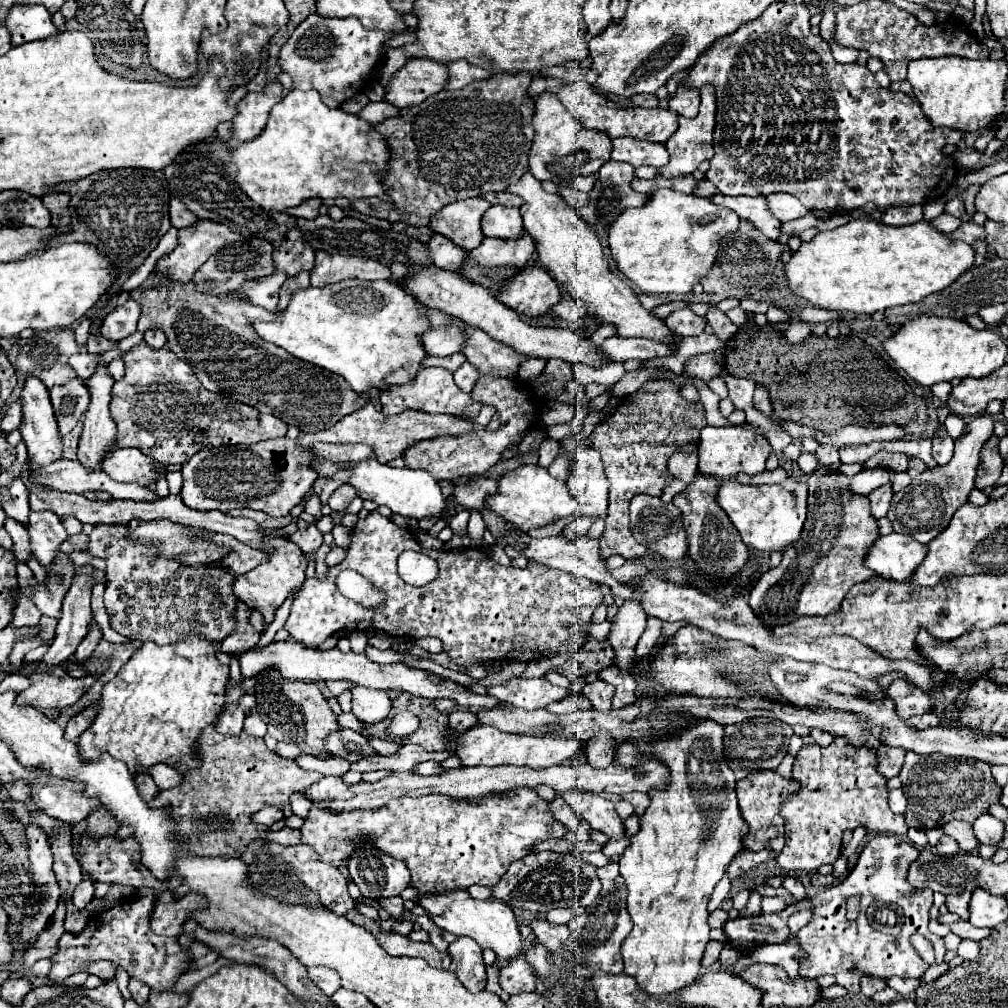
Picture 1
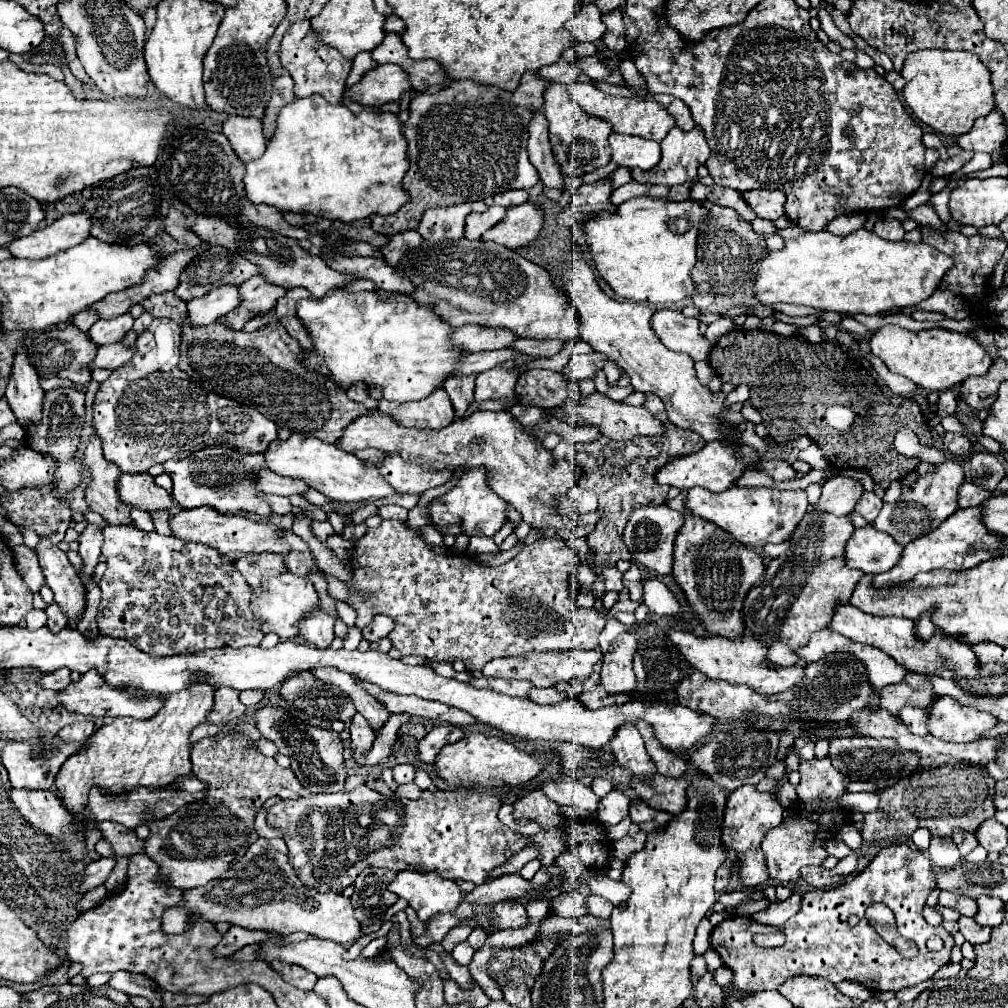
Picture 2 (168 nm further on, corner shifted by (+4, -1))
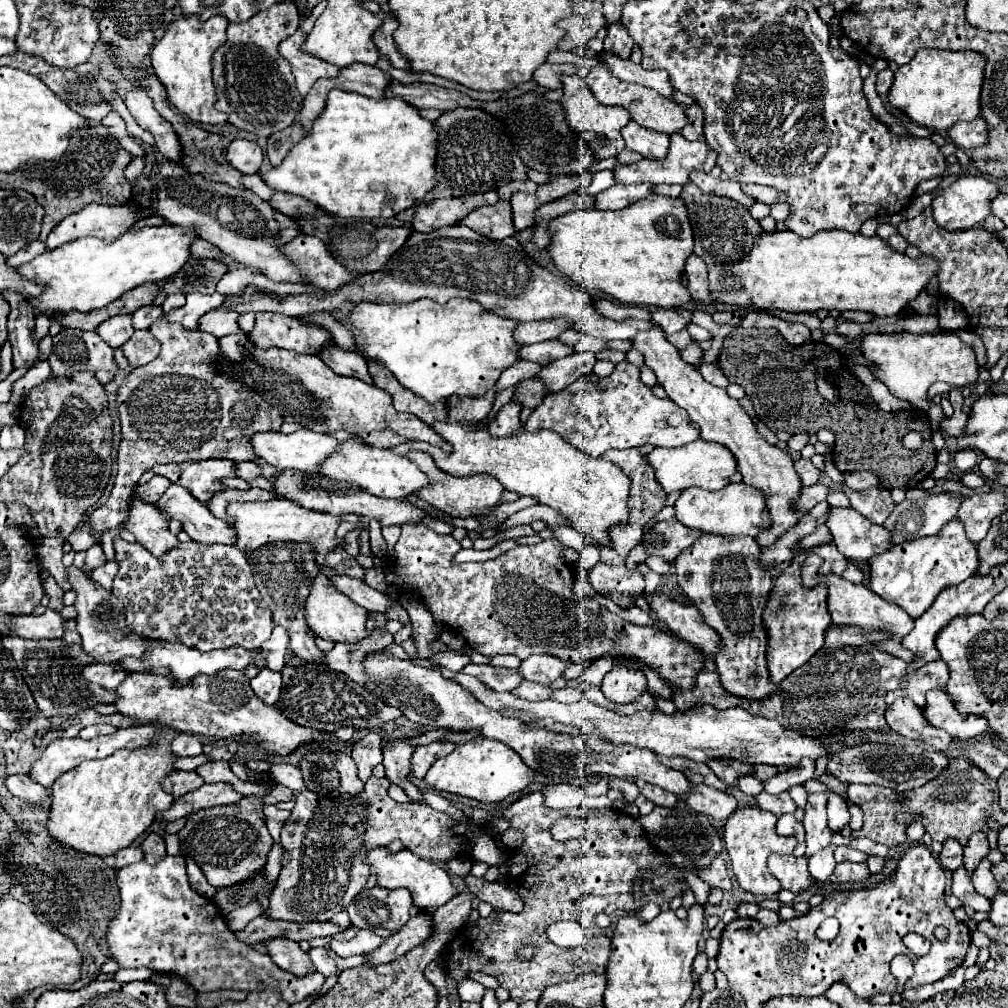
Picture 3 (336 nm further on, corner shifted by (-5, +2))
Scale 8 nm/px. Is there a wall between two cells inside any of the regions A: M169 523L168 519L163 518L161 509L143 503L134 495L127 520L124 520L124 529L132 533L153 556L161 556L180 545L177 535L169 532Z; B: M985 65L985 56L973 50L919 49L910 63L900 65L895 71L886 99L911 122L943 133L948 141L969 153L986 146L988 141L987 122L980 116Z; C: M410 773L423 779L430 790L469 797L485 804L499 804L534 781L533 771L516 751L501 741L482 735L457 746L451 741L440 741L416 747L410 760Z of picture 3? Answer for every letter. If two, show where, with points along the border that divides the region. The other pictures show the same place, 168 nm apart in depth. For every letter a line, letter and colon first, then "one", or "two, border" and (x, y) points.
A: one
B: two, border (979, 116), (970, 121), (955, 122), (944, 134)
C: two, border (456, 746), (453, 750), (435, 760), (424, 774), (423, 779)

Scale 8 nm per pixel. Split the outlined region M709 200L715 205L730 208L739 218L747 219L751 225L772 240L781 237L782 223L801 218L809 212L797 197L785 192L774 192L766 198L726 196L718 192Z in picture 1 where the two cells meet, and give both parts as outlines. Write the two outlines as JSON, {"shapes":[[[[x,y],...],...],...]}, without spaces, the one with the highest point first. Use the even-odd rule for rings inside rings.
{"shapes":[[[[718,192],[712,195],[709,200],[715,205],[730,208],[739,218],[747,219],[768,239],[778,240],[781,237],[781,223],[772,216],[772,213],[769,213],[765,198],[746,195],[726,196]]],[[[774,192],[767,195],[765,200],[769,213],[772,213],[781,224],[801,218],[809,212],[801,201],[790,193]]]]}

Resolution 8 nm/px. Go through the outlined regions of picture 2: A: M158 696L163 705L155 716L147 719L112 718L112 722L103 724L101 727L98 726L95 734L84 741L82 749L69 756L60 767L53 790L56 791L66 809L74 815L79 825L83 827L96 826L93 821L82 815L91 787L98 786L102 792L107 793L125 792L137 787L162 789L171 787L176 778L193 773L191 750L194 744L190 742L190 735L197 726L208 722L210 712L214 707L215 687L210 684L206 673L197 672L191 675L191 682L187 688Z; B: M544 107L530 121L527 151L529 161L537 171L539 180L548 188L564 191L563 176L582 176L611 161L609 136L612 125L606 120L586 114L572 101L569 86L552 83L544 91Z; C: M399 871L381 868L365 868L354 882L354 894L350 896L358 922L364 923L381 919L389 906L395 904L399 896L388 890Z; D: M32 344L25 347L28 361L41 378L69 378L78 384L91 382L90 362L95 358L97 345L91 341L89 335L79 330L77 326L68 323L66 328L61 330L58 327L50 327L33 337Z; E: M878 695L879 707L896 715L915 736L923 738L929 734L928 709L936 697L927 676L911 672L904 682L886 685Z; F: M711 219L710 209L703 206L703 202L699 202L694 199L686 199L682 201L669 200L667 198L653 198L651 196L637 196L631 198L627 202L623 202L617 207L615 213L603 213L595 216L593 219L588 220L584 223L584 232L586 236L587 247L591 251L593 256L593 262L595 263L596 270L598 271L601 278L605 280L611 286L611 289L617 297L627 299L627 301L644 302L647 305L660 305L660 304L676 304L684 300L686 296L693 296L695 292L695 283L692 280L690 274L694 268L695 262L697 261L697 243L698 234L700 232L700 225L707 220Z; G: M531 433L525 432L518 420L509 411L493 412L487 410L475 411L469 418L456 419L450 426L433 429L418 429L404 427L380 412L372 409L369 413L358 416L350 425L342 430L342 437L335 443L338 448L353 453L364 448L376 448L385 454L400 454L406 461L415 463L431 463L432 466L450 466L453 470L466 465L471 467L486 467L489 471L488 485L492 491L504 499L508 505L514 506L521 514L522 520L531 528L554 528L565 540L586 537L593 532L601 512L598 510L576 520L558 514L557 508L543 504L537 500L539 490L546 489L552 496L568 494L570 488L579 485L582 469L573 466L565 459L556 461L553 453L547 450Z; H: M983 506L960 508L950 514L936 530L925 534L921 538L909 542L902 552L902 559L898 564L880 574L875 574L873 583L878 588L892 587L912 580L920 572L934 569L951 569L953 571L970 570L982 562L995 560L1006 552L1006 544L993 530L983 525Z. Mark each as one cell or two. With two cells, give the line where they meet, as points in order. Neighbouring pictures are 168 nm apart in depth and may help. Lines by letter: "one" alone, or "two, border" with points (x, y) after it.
A: one
B: two, border (542, 111), (542, 115), (546, 120), (551, 154), (563, 175)
C: one
D: one
E: two, border (927, 710), (913, 705), (906, 705), (896, 715)
F: one
G: one
H: one

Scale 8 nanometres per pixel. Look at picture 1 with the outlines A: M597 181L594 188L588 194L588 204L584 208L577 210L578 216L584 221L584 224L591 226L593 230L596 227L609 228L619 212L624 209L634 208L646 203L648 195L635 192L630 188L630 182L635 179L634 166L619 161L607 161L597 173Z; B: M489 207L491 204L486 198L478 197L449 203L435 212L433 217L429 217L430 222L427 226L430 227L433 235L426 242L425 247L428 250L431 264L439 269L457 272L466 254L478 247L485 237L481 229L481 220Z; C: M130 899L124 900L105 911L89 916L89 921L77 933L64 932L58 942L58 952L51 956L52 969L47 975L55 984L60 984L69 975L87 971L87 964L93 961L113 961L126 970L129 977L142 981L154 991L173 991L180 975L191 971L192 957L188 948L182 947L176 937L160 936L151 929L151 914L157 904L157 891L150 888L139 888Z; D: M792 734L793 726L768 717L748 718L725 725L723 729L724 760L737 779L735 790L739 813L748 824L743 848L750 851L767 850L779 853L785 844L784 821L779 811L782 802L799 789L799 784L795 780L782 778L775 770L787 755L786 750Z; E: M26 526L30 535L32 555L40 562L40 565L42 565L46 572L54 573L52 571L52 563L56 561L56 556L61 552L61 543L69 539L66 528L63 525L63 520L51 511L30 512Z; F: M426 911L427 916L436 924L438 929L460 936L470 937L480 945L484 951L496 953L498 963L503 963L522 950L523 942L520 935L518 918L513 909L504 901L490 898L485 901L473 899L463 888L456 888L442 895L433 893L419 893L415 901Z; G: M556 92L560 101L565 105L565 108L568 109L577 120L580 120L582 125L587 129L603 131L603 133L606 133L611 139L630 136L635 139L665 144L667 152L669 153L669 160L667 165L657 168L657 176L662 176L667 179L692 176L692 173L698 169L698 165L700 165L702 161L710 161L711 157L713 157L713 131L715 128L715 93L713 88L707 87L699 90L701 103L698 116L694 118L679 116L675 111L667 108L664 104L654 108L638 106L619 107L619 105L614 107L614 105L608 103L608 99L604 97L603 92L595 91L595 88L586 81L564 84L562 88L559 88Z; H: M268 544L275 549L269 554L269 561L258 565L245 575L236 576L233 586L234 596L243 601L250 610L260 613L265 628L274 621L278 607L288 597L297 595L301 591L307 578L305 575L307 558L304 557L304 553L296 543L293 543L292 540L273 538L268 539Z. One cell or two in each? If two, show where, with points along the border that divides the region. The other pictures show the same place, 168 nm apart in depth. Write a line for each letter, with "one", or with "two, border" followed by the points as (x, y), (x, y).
A: one
B: two, border (433, 233), (446, 236), (467, 253)
C: one
D: two, border (774, 771), (755, 771), (737, 780)
E: one
F: one
G: two, border (678, 115), (677, 128), (665, 143)
H: one

